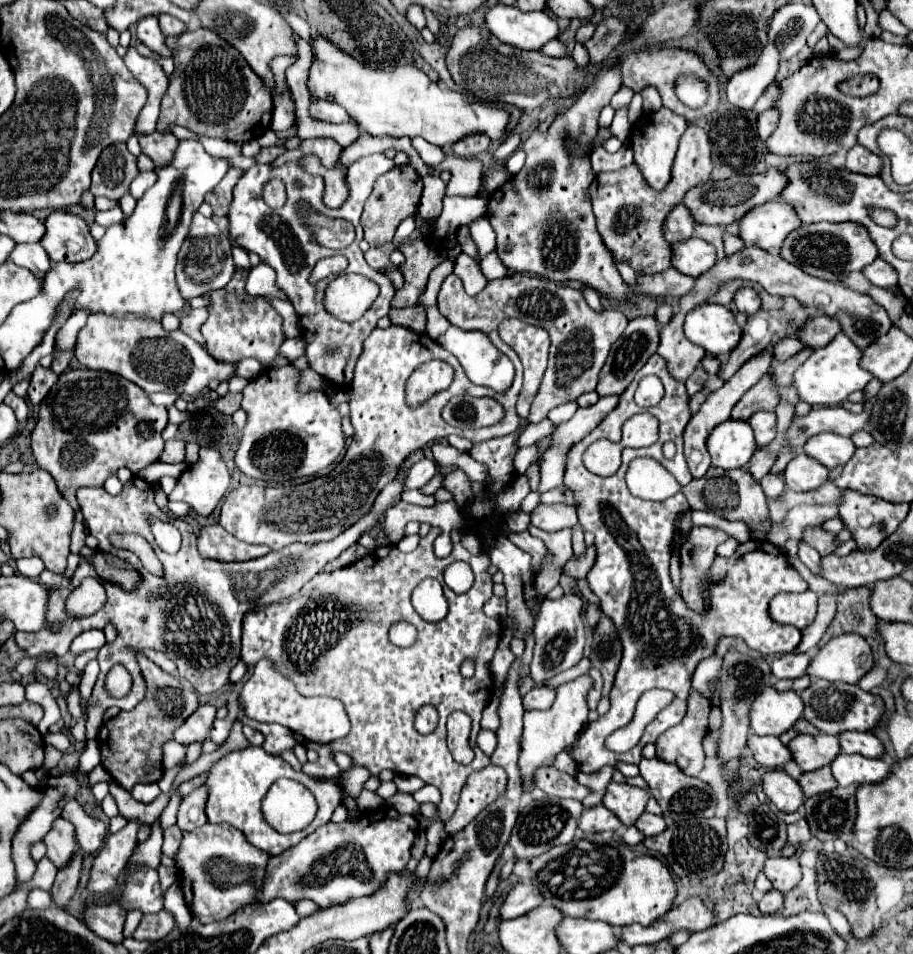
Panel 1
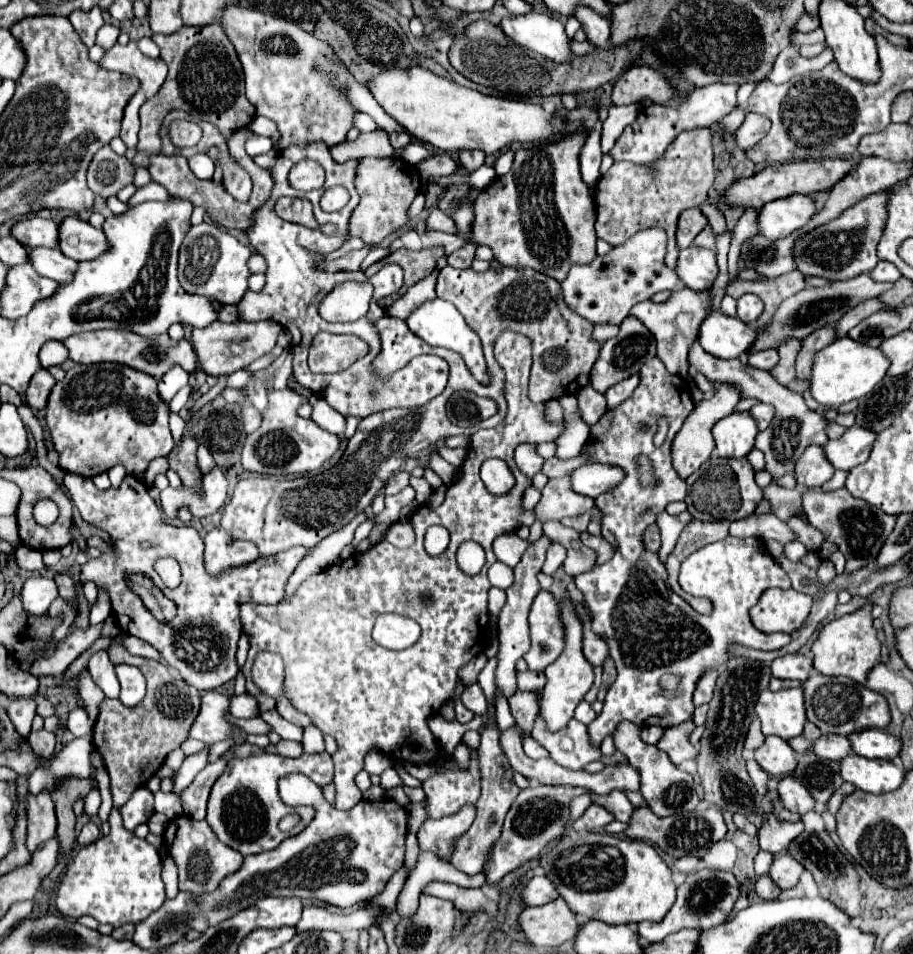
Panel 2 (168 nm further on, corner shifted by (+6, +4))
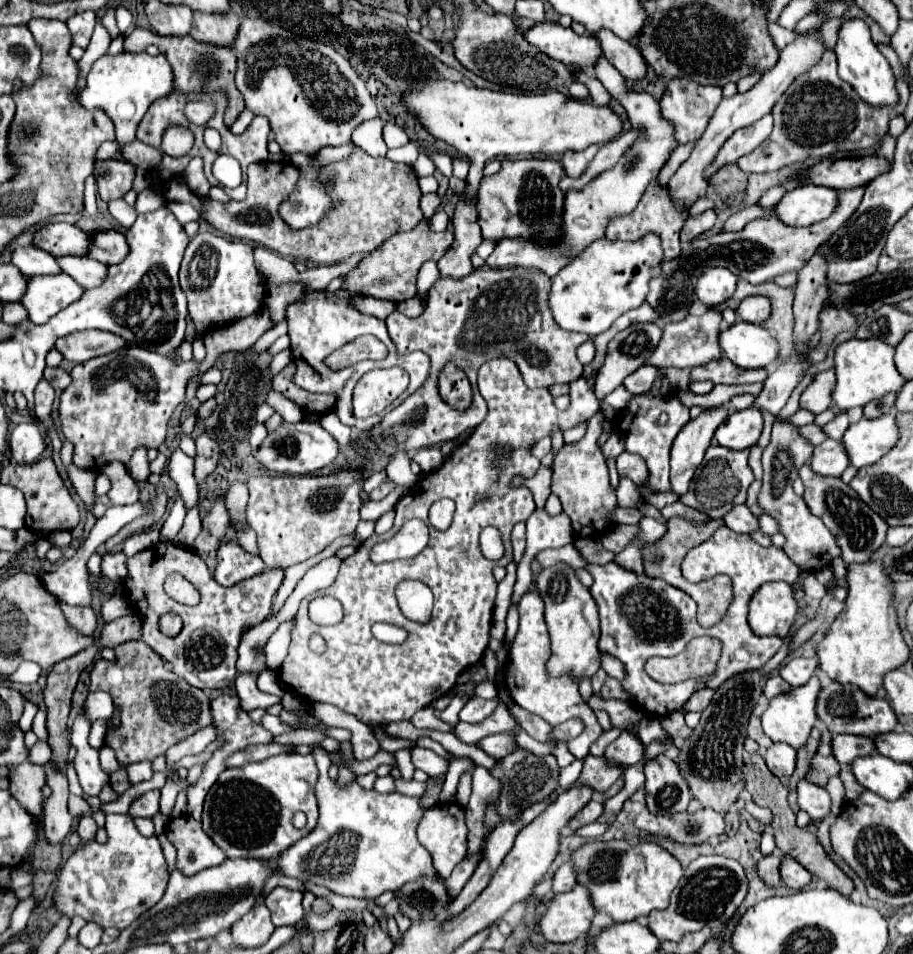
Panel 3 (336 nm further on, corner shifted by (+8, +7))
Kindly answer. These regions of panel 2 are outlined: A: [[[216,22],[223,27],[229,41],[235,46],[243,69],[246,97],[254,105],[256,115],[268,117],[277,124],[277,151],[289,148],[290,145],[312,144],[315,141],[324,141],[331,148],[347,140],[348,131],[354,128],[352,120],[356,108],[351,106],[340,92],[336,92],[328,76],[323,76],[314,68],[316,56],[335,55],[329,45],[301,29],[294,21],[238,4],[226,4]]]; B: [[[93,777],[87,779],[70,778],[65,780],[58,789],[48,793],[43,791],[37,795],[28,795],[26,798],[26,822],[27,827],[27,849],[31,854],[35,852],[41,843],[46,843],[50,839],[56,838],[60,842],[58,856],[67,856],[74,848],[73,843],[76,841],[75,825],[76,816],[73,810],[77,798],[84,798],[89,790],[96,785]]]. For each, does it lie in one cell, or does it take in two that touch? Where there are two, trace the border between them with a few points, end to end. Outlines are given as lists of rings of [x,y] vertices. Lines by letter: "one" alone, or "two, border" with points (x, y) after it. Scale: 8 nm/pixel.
A: one
B: two, border (50, 794), (57, 821), (56, 837)

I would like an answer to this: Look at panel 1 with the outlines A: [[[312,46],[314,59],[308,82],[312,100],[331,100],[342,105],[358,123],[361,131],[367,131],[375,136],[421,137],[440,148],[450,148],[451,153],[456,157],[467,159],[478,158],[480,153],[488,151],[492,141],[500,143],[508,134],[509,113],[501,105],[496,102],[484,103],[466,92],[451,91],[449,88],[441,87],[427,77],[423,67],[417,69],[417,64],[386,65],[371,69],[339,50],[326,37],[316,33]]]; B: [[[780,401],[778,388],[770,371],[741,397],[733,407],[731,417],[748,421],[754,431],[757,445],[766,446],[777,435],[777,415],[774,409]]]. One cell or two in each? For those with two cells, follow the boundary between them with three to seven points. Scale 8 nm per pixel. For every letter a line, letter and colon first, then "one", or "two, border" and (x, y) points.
A: two, border (491, 141), (485, 135), (478, 133), (456, 140), (449, 147)
B: two, border (773, 411), (757, 410), (748, 420)

